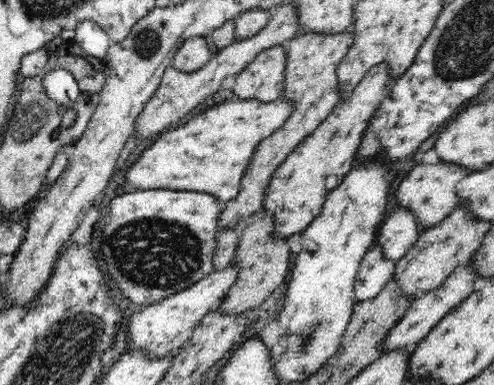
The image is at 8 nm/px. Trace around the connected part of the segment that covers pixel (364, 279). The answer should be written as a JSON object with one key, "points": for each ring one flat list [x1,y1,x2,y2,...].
{"points":[[375,244,359,264,354,283,357,301,373,299,383,291,397,271,397,262,385,258,383,247]]}

